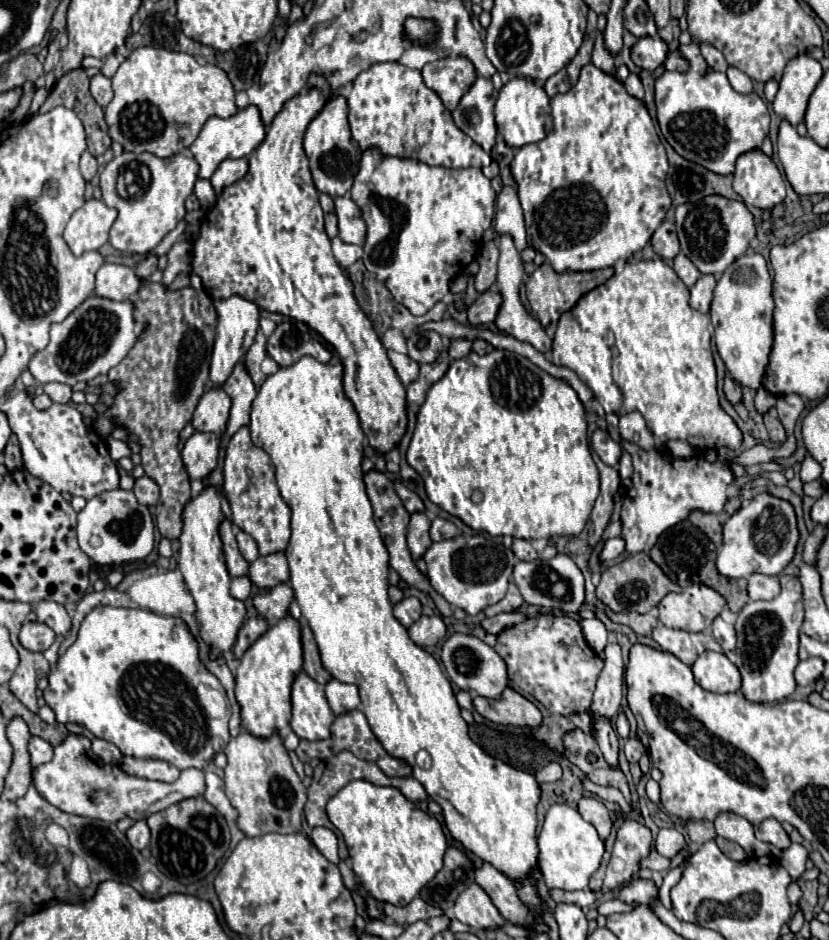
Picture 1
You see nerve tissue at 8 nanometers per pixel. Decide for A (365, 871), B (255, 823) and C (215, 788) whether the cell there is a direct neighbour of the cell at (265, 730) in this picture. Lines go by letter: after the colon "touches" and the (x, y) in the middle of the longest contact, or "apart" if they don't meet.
A: apart
B: touches (258, 736)
C: apart

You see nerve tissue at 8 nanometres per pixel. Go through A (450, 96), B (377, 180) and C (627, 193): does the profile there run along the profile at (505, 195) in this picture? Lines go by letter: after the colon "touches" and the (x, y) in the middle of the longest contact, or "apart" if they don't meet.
A: apart
B: touches (494, 208)
C: touches (523, 215)

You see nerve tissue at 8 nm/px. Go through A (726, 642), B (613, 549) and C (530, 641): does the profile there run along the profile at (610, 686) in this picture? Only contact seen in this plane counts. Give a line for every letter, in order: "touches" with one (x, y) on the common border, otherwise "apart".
A: apart
B: apart
C: touches (595, 685)

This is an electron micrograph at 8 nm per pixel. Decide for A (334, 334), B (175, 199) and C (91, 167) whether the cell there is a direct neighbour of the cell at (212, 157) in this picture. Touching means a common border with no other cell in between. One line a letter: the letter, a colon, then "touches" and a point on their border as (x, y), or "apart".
A: touches (259, 145)
B: touches (196, 161)
C: apart

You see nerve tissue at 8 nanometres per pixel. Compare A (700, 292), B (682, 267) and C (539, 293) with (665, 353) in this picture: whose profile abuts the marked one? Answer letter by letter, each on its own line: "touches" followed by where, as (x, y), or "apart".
A: touches (692, 306)
B: touches (679, 277)
C: touches (584, 294)

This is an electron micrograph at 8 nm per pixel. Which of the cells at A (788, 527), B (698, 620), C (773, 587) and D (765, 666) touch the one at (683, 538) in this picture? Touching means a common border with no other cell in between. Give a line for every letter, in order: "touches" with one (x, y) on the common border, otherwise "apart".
A: touches (723, 574)
B: touches (711, 588)
C: touches (746, 589)
D: touches (742, 606)

